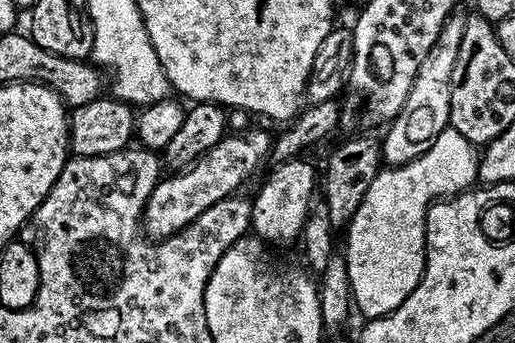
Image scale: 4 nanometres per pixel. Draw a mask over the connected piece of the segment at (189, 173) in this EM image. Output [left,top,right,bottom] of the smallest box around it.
[143,129,271,240]

